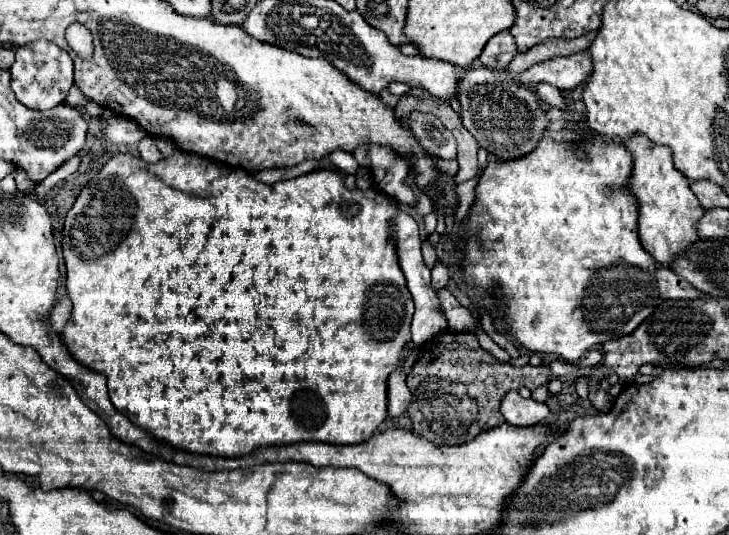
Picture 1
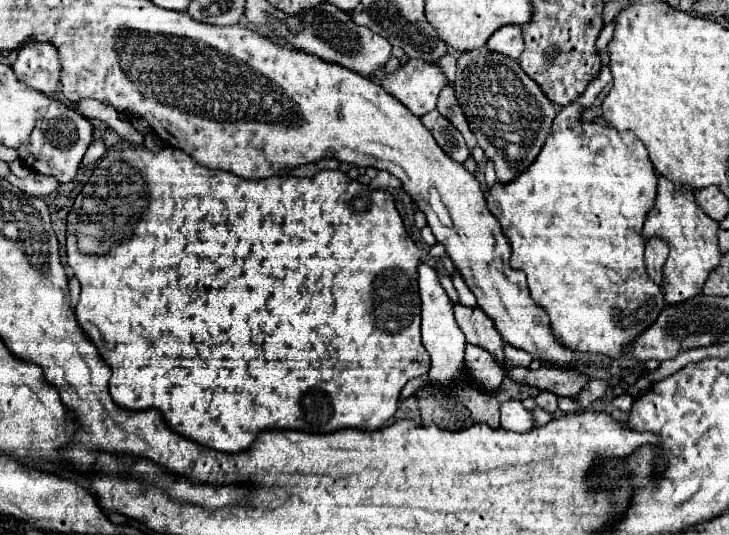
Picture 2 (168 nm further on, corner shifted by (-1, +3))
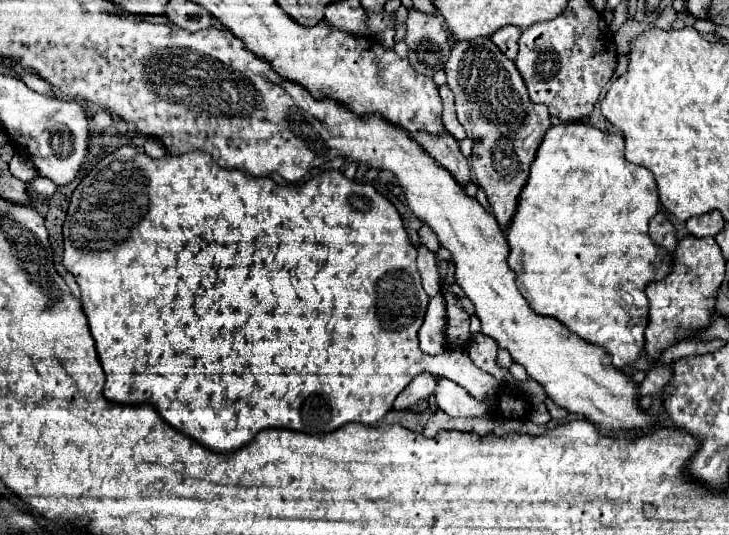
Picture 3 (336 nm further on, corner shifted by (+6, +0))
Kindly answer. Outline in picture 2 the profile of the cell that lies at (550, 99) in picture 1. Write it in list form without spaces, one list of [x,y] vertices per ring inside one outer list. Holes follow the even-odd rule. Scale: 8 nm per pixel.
[[[609,65],[601,70],[576,103],[564,107],[556,115],[556,129],[550,131],[550,137],[538,153],[536,163],[532,163],[524,175],[512,183],[498,183],[494,189],[490,189],[486,201],[512,245],[510,265],[526,273],[530,295],[536,305],[548,311],[550,327],[556,339],[572,345],[574,351],[600,353],[610,359],[620,359],[624,349],[642,331],[646,331],[666,307],[662,289],[646,271],[646,239],[642,233],[644,219],[656,203],[658,175],[644,143],[640,143],[632,131],[620,133],[606,123],[581,121],[581,112],[593,104],[612,80]]]

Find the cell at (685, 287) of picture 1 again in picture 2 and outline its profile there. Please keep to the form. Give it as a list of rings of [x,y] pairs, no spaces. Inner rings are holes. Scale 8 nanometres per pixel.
[[[652,237],[645,247],[645,262],[648,263],[650,277],[662,285],[662,269],[669,254],[669,248],[660,237]]]

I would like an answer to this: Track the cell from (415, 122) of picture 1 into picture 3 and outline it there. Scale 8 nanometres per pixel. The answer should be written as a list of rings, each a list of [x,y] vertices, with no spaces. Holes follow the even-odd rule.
[[[417,132],[413,138],[443,166],[447,168],[459,184],[465,184],[471,180],[471,168],[467,158],[459,150],[459,142],[443,132],[441,136],[429,136],[429,132]]]

